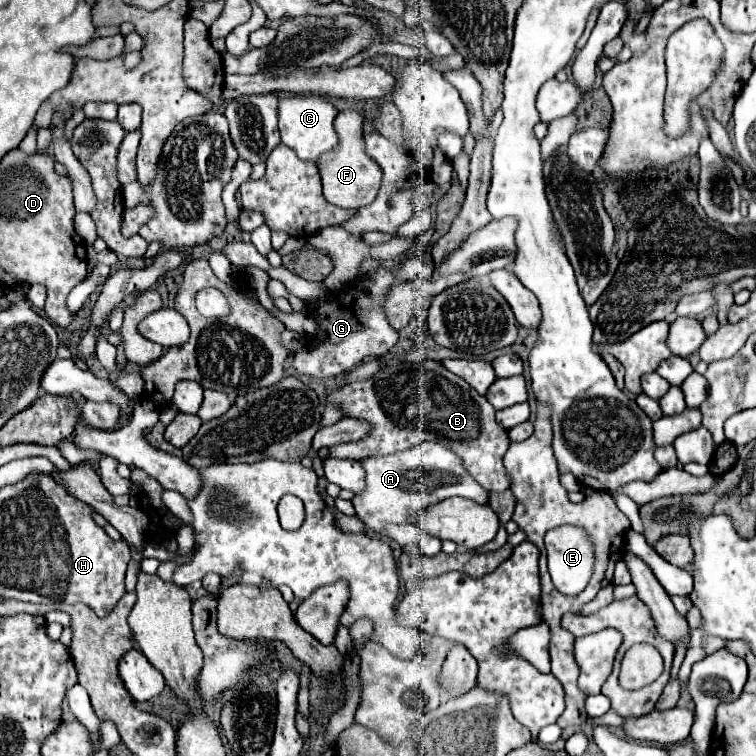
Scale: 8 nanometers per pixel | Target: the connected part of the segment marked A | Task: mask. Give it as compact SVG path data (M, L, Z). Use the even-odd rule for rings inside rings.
M423 441L391 455L365 457L361 459L361 465L367 473L367 489L365 493L355 495L351 503L355 515L379 537L387 537L385 525L389 523L417 523L423 529L423 513L427 507L447 497L469 497L475 503L487 503L489 497L489 493L463 471L461 459L435 441Z

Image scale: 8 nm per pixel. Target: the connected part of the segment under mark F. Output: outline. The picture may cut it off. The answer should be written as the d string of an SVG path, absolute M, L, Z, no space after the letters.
M345 109L335 117L335 131L339 135L339 145L325 155L319 157L317 167L323 183L323 195L329 203L343 207L343 209L359 209L369 205L379 191L383 171L381 167L365 153L365 141L363 141L363 117L353 111Z

